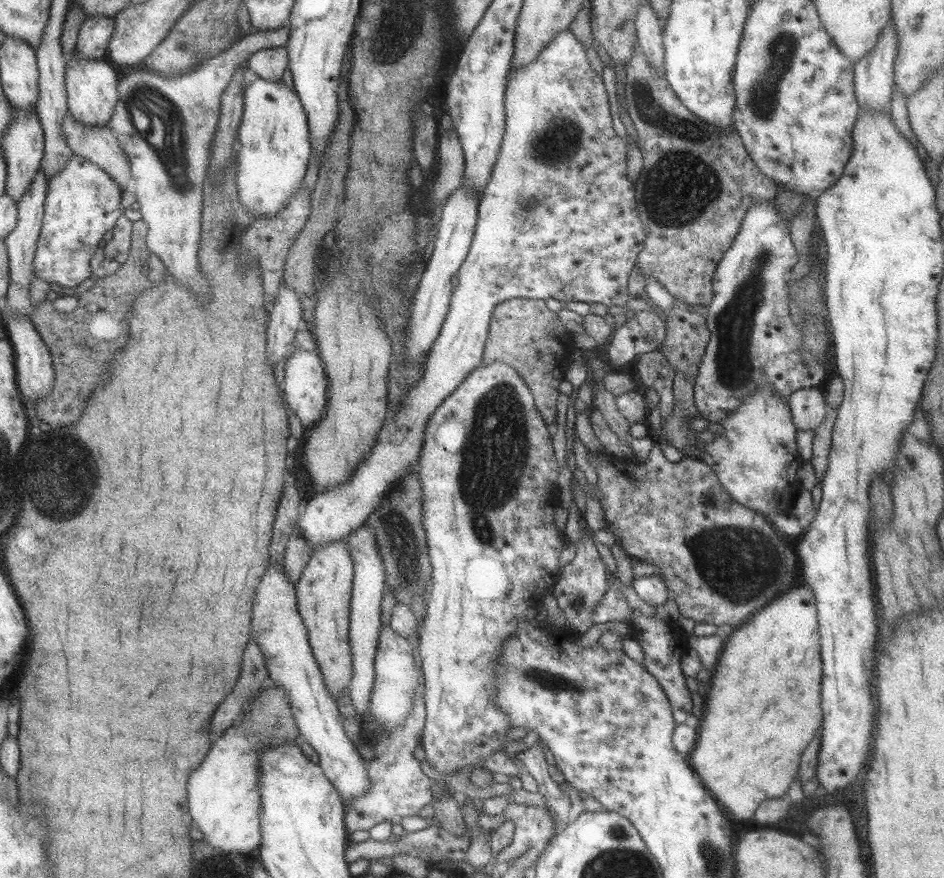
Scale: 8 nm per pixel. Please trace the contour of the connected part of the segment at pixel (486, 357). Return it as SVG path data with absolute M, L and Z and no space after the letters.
M509 299L494 306L482 362L502 362L513 368L533 396L537 413L547 427L556 423L558 384L570 365L571 351L575 348L572 334L559 317L546 307L545 301L535 299Z

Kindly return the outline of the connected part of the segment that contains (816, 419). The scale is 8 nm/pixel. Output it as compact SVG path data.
M801 388L789 394L788 408L793 425L799 430L814 430L821 424L826 408L825 393L819 388Z

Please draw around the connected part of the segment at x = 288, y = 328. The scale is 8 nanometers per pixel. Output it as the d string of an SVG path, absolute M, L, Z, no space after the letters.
M284 282L280 284L276 301L267 308L267 311L266 362L274 366L285 356L289 344L294 340L295 332L306 327L306 323L302 319L299 299L292 290L284 286Z

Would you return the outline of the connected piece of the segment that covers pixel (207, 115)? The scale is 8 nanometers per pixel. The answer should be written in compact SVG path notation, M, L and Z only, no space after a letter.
M287 25L275 30L253 31L238 39L229 49L209 58L179 78L165 78L151 70L140 69L125 74L117 83L118 99L106 125L117 139L129 163L130 189L136 198L134 207L148 226L146 247L163 263L166 272L172 275L172 280L193 290L193 294L197 294L199 298L209 300L209 286L199 270L197 252L200 252L201 246L203 183L208 170L210 145L219 118L221 95L240 64L246 62L257 50L286 47L288 36Z

